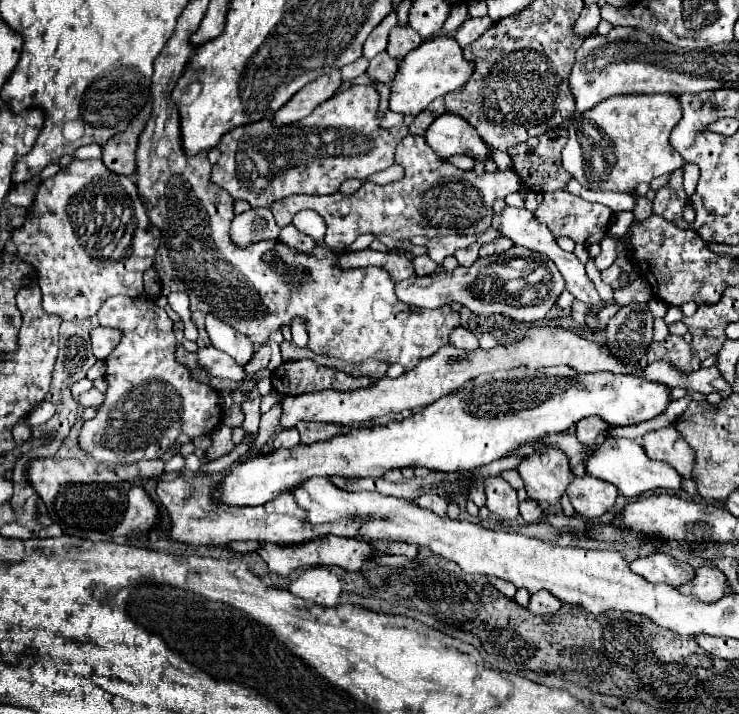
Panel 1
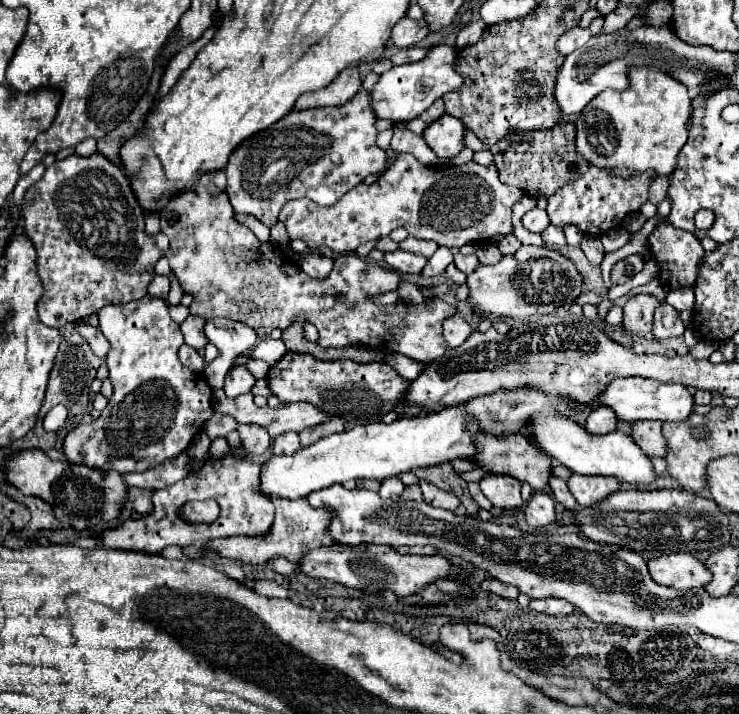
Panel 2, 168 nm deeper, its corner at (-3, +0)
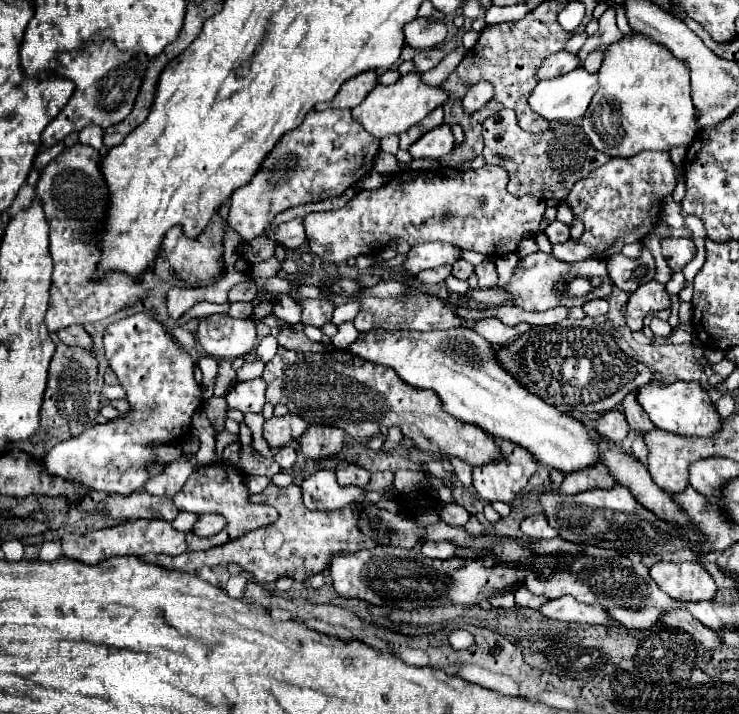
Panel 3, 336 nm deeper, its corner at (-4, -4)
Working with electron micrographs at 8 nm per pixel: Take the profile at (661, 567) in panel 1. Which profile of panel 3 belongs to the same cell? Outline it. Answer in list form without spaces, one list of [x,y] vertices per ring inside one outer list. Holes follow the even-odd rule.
[[[659,562],[651,568],[651,578],[667,596],[681,602],[713,600],[717,592],[711,574],[697,562]]]

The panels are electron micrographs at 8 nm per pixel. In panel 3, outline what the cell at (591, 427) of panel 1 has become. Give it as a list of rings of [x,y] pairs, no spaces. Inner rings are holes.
[[[609,410],[607,414],[601,414],[601,418],[595,422],[595,430],[615,442],[623,442],[629,434],[629,426],[625,416],[619,410]]]

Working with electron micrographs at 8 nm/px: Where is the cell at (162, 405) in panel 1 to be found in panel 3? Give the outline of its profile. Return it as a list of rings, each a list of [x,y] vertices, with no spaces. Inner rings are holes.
[[[153,312],[133,314],[129,318],[109,324],[103,342],[105,342],[105,356],[109,360],[109,366],[117,374],[121,386],[127,392],[131,412],[123,414],[121,418],[109,420],[107,424],[97,424],[93,428],[87,428],[77,438],[59,442],[41,458],[41,464],[47,470],[47,474],[59,476],[67,482],[75,482],[75,484],[81,484],[81,486],[97,490],[97,492],[127,496],[127,494],[133,494],[135,490],[143,488],[143,484],[149,480],[145,464],[149,464],[149,462],[153,462],[153,458],[157,458],[153,452],[153,444],[167,444],[167,442],[179,440],[189,432],[191,416],[201,406],[201,386],[193,378],[191,356],[185,350],[181,350],[177,346],[177,342],[167,338],[163,324],[155,318]]]

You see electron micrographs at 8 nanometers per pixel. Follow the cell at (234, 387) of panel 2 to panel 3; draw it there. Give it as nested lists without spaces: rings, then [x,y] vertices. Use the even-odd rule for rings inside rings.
[[[255,378],[249,382],[237,382],[227,392],[225,398],[227,398],[229,408],[241,410],[243,414],[261,412],[265,404],[265,382],[261,378]]]

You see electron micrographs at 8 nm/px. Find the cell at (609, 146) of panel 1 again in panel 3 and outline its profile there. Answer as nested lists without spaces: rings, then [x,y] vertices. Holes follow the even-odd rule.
[[[631,34],[605,50],[599,90],[583,116],[583,130],[599,152],[611,158],[629,158],[643,150],[669,152],[679,144],[689,144],[697,130],[693,116],[687,62],[675,58],[645,34]]]

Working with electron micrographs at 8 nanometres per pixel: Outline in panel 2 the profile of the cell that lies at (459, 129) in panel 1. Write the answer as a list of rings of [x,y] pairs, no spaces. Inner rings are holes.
[[[444,114],[424,130],[424,140],[438,158],[450,160],[464,150],[464,132],[466,126],[458,118]]]

